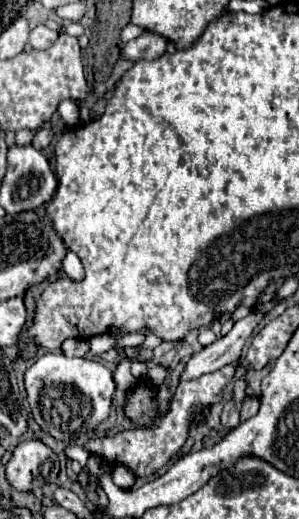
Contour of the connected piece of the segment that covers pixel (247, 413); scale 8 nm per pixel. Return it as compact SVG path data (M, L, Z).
M260 397L246 399L244 405L242 405L242 411L240 411L240 421L246 421L246 419L254 417L258 413L258 407L260 407Z

